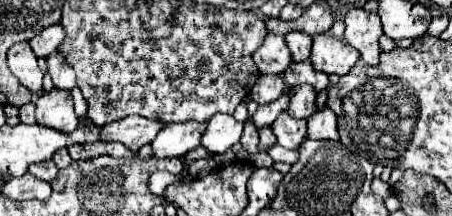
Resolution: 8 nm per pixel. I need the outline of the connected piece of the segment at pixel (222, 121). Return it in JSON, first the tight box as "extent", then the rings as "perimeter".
{"extent":[201,113,243,155],"perimeter":[[[223,113],[213,115],[207,121],[207,129],[203,133],[201,145],[211,155],[219,155],[241,139],[241,131],[243,131],[243,123],[235,121],[231,115],[223,115]]]}

